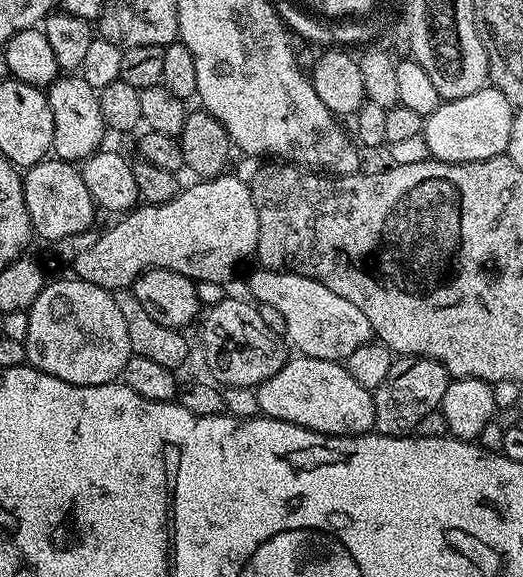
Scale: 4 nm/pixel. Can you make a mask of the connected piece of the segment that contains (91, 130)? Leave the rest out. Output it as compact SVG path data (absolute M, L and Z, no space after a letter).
M70 72L59 76L45 91L48 108L52 108L52 128L54 129L53 157L60 162L81 164L86 158L92 157L97 150L103 149L102 142L108 137L104 124L104 116L100 116L100 100L98 91L88 84L77 73Z

